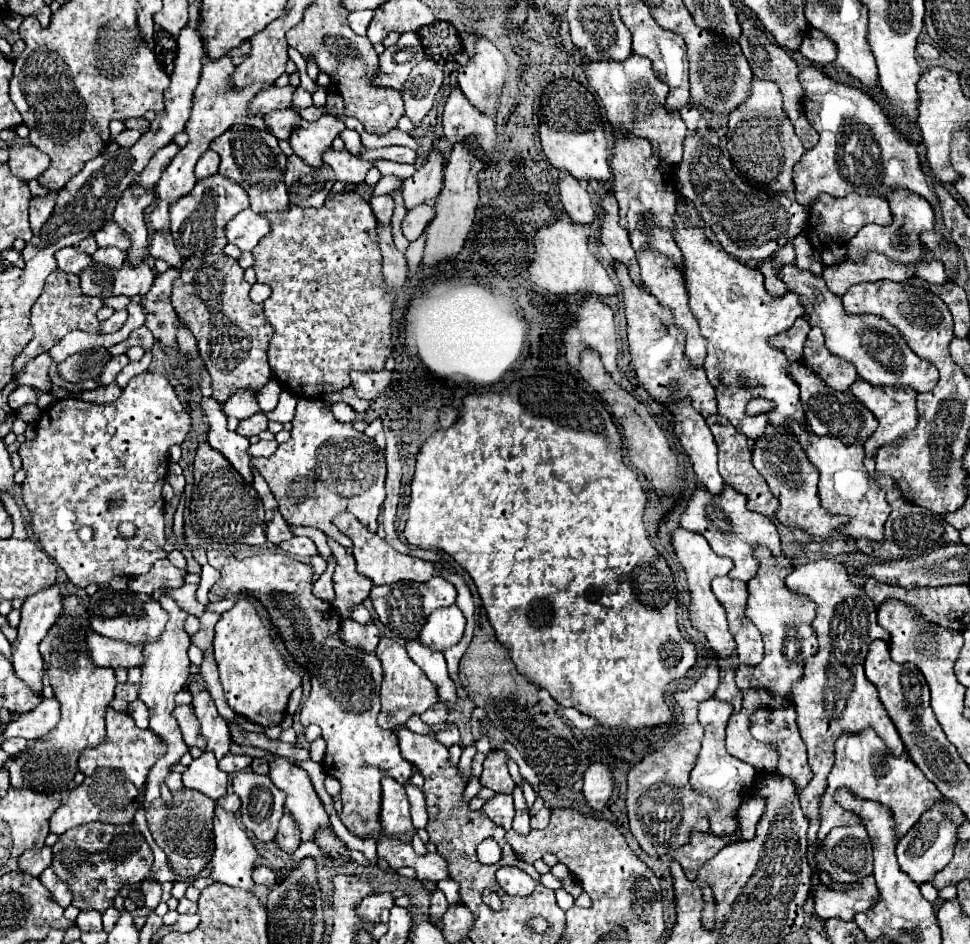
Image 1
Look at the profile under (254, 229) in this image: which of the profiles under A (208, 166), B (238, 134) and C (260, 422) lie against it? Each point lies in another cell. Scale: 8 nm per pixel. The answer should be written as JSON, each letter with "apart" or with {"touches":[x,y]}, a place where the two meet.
{"A":"apart","B":{"touches":[255,211]},"C":"apart"}

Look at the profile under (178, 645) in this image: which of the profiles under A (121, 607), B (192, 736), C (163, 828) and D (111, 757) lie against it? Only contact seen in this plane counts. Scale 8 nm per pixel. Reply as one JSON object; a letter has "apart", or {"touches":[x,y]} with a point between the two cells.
{"A":{"touches":[164,625]},"B":{"touches":[179,727]},"C":{"touches":[153,802]},"D":{"touches":[160,757]}}

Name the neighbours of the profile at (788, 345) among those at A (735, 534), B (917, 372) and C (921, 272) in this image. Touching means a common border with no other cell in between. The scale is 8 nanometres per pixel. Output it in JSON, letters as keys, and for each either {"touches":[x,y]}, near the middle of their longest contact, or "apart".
{"A":"apart","B":{"touches":[808,320]},"C":"apart"}

